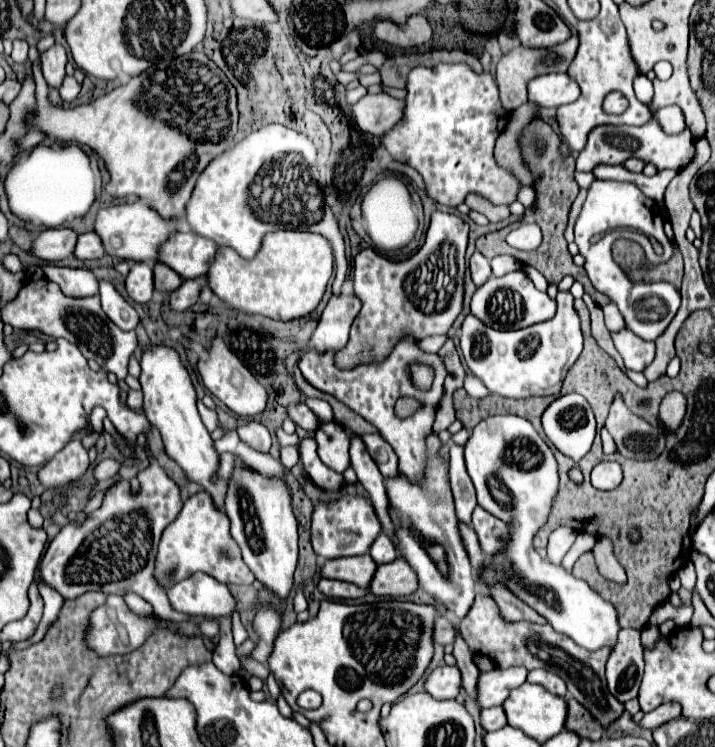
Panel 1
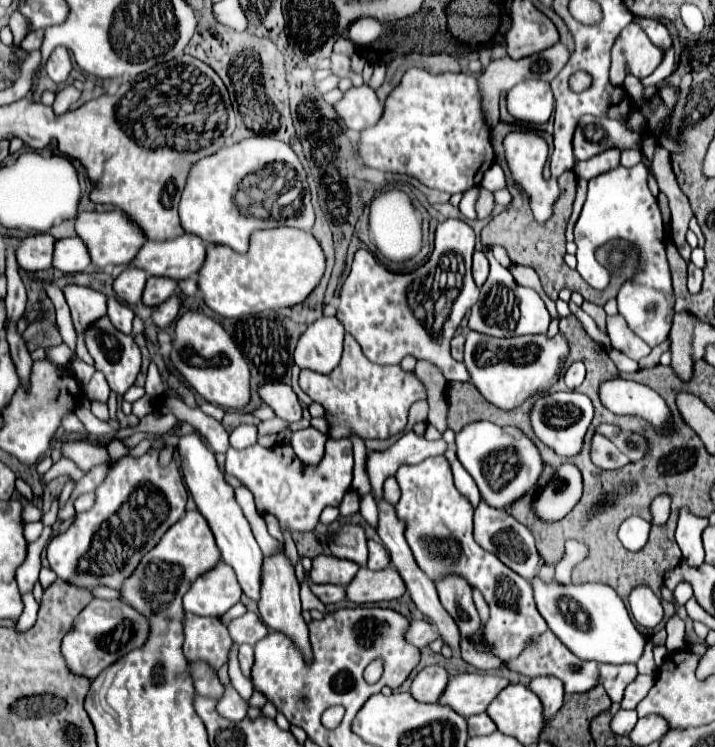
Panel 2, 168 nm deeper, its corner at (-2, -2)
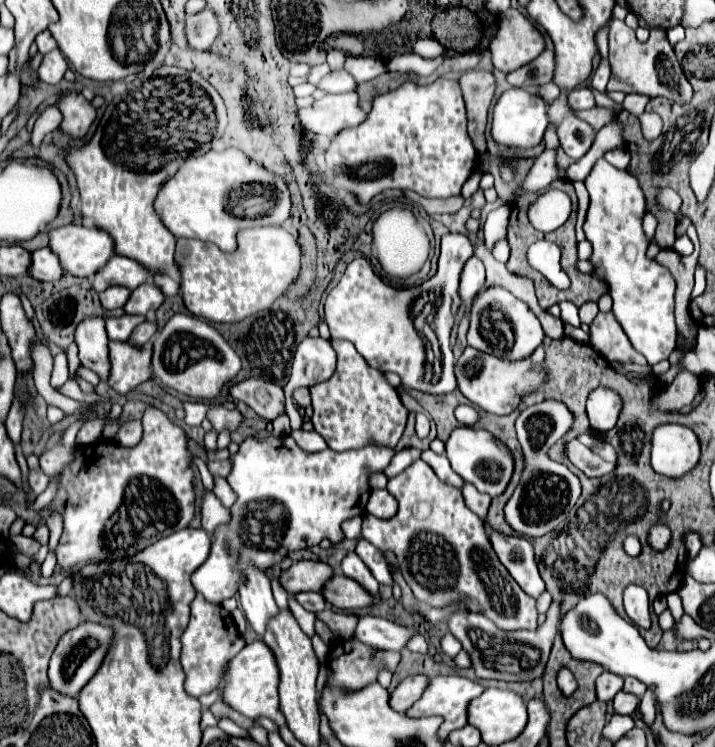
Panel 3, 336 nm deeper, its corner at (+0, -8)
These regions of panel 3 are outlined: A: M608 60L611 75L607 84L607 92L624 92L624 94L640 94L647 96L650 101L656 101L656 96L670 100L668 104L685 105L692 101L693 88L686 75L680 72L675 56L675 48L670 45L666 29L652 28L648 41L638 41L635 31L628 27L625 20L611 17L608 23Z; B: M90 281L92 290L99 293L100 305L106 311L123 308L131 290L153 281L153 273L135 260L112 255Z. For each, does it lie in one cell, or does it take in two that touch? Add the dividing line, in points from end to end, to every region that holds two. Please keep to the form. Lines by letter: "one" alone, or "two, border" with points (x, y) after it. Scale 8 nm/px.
A: one
B: two, border (130, 290), (125, 286), (114, 284), (99, 293)

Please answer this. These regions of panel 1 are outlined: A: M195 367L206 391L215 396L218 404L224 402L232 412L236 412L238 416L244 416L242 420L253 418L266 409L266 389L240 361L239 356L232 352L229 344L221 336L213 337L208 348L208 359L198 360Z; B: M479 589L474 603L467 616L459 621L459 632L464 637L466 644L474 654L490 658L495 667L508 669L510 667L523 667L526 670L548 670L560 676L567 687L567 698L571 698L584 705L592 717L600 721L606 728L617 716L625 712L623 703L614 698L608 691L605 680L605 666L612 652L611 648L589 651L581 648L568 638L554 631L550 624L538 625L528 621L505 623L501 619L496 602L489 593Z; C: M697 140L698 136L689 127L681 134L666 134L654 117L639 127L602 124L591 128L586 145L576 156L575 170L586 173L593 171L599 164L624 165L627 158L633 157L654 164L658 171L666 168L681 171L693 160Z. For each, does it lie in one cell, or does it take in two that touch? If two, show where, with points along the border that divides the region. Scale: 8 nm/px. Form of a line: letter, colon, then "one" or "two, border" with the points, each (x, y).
A: one
B: one
C: one

